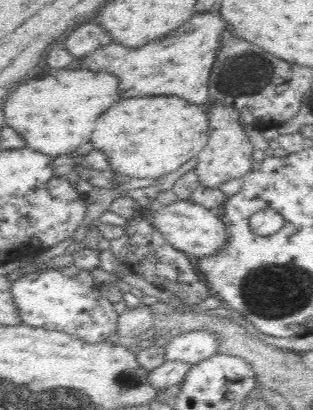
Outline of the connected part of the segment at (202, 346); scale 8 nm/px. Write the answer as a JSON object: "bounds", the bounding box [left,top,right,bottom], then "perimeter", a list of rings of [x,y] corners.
{"bounds":[164,331,219,366],"perimeter":[[[193,331],[170,338],[164,346],[166,360],[179,360],[193,366],[217,353],[219,339],[211,332]]]}

